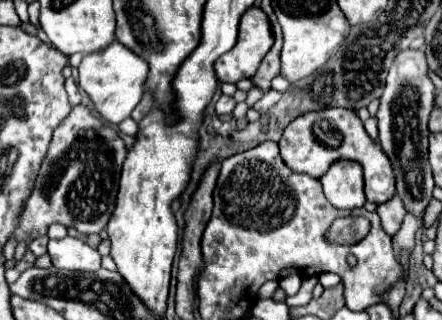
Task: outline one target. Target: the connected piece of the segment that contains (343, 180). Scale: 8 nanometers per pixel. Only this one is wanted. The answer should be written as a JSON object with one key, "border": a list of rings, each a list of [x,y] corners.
{"border":[[[335,162],[329,172],[321,176],[321,184],[327,200],[335,208],[353,210],[367,202],[363,192],[363,168],[357,162]]]}

